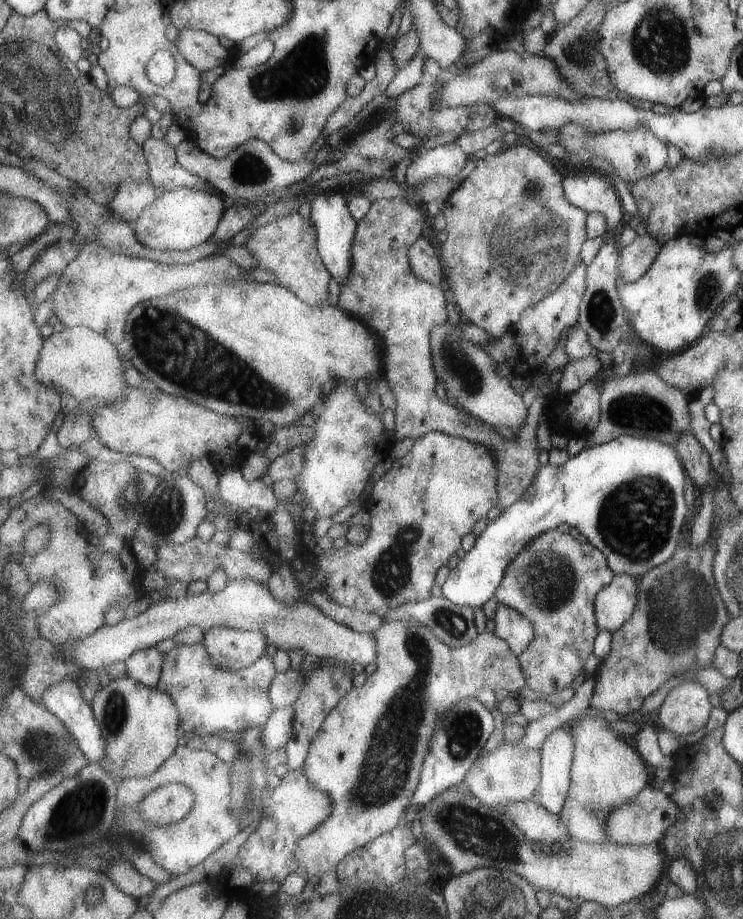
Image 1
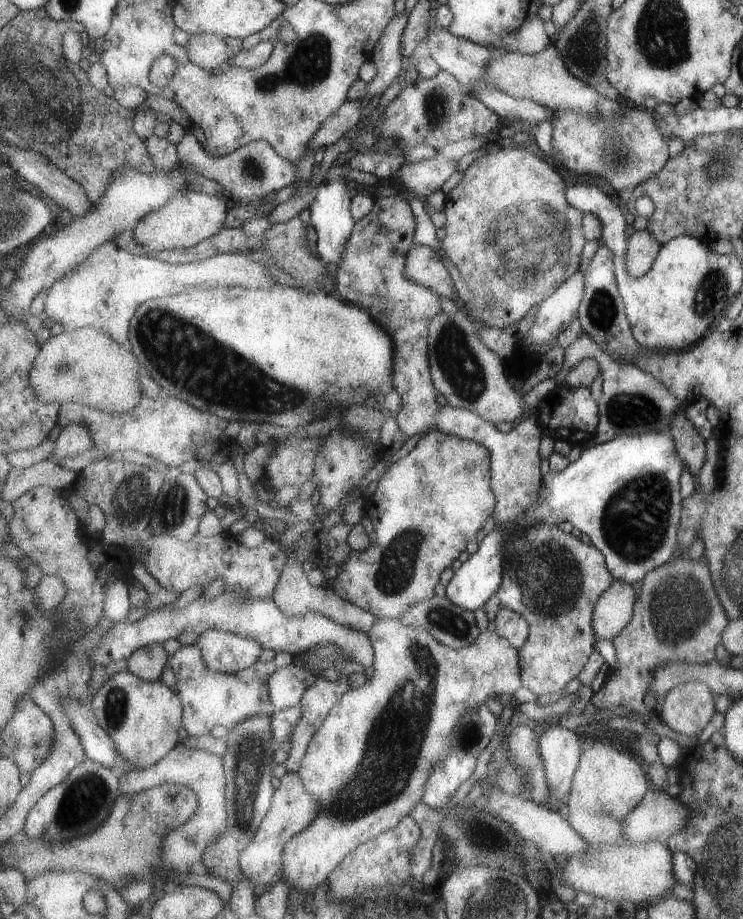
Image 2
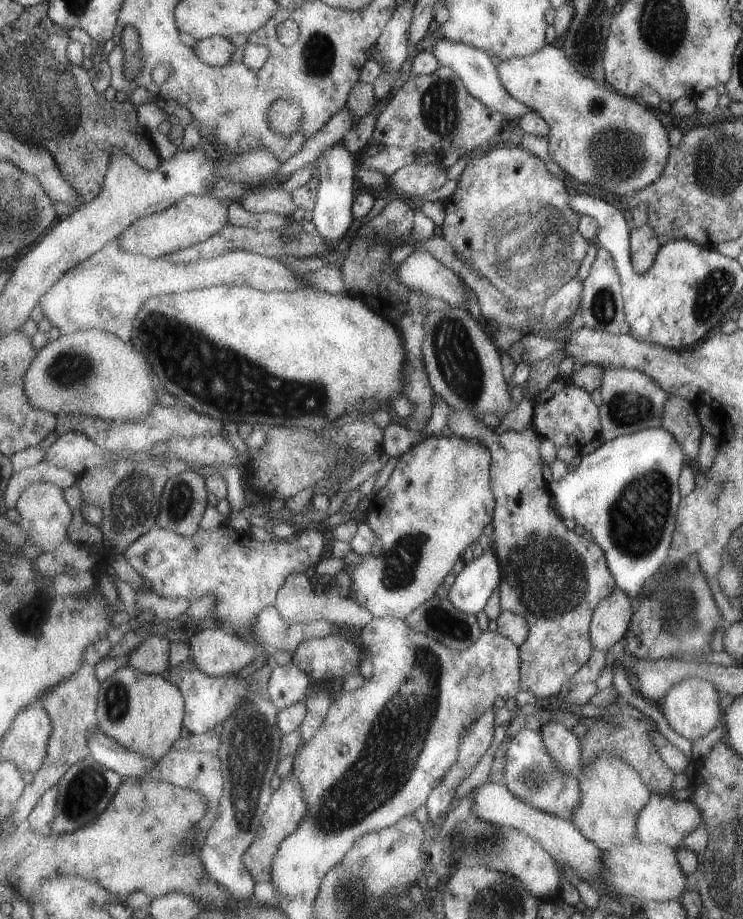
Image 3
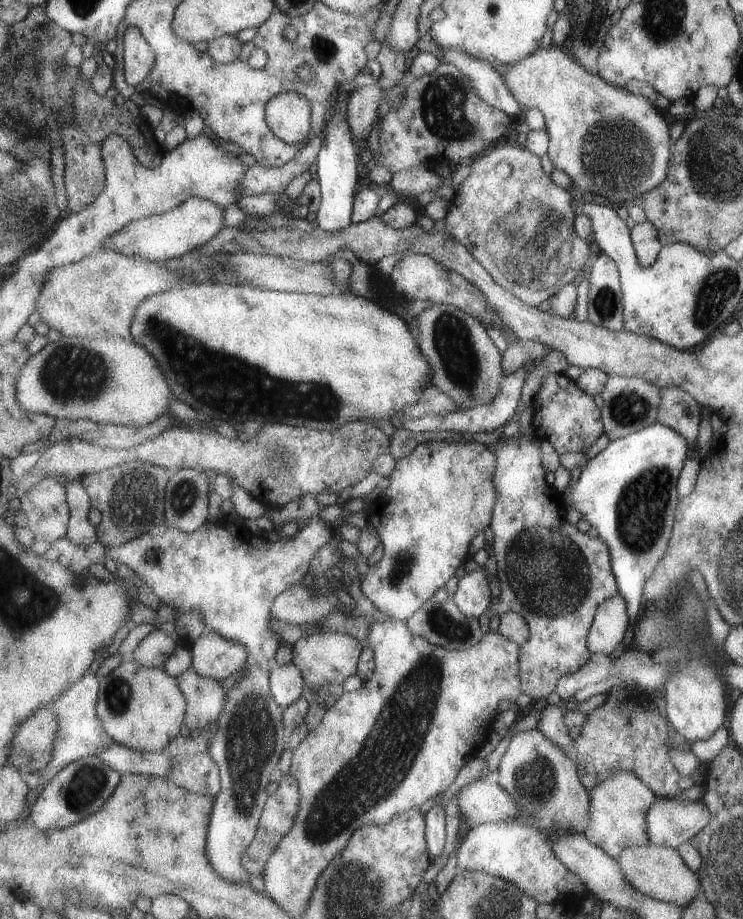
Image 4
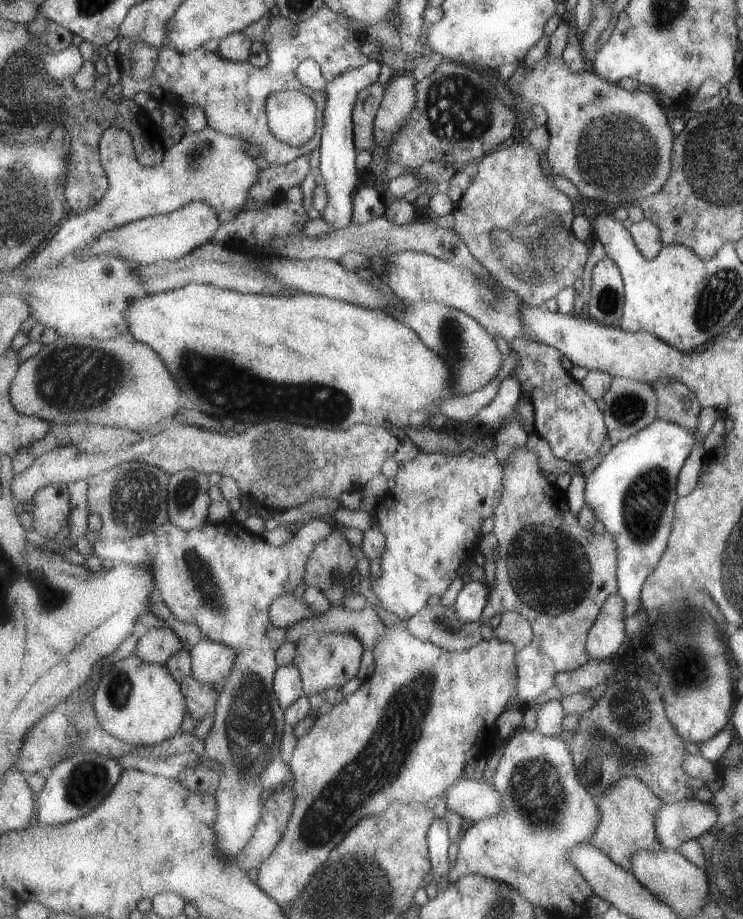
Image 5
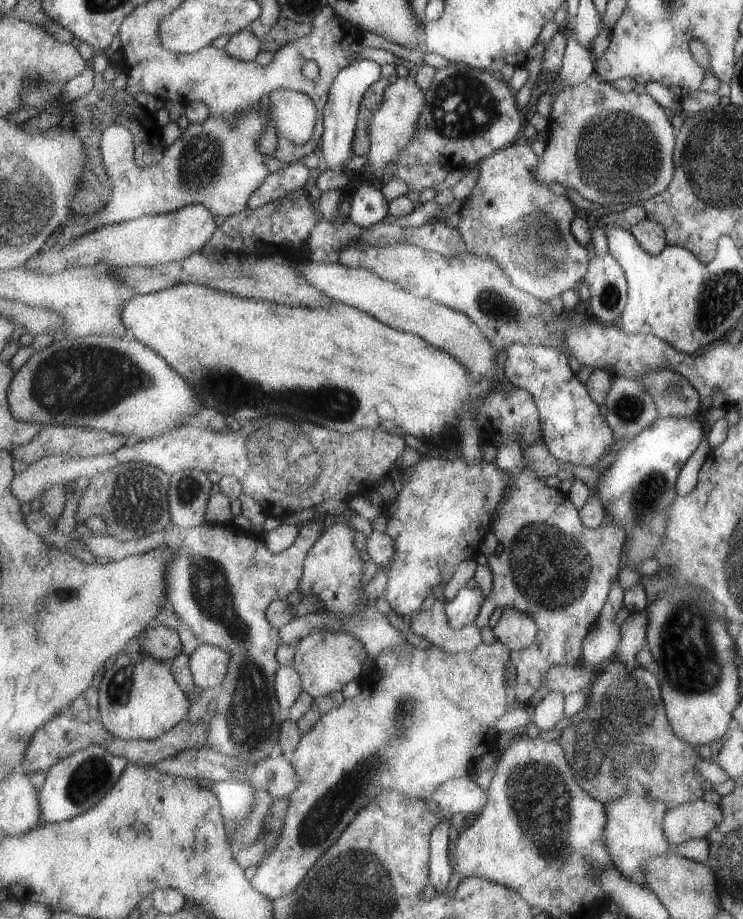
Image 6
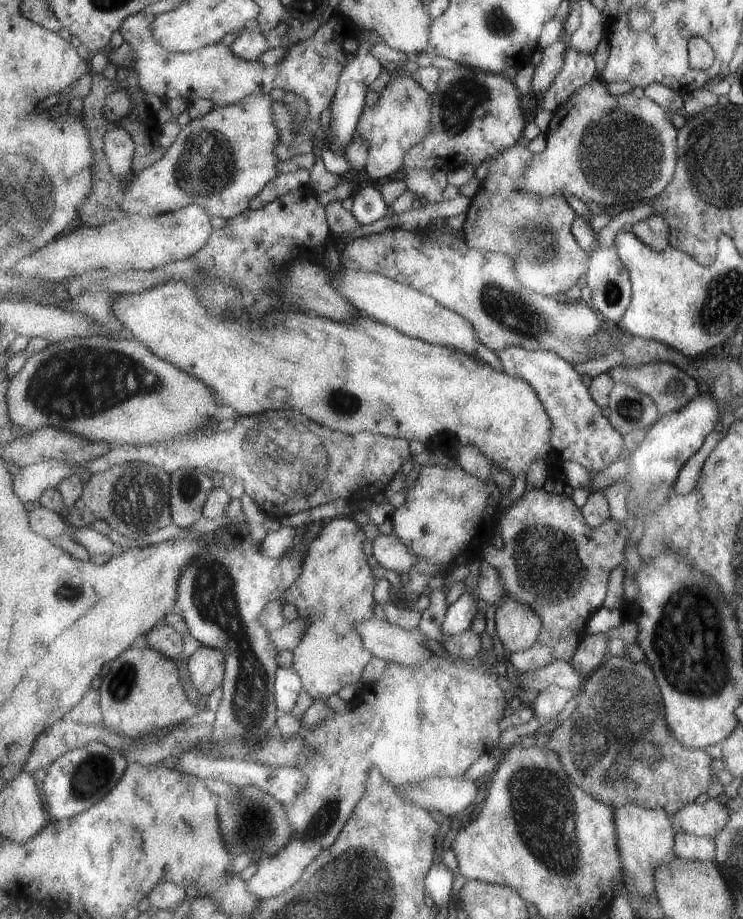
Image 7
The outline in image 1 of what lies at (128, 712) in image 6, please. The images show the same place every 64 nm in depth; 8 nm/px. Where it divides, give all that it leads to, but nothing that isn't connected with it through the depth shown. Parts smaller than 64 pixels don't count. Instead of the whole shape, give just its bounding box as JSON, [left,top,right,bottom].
[93,676,183,784]

